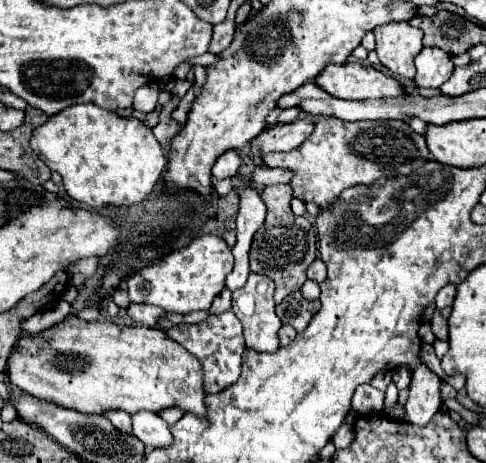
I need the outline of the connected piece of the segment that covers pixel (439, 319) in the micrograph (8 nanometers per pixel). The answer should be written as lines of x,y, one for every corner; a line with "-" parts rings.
444,308
444,310
438,310
434,312
430,324
432,324
432,332
436,338
440,340
448,340
448,316
450,316
450,308

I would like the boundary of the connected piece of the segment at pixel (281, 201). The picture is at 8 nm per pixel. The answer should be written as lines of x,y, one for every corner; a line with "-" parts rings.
280,184
280,186
266,186
262,190
262,198
268,206
266,222
264,226
254,234
252,248
250,248
250,270
266,274
276,284
274,302
280,304
290,292
300,290
306,282
306,268
316,260
316,232
310,224
310,220
294,216
290,208
292,186

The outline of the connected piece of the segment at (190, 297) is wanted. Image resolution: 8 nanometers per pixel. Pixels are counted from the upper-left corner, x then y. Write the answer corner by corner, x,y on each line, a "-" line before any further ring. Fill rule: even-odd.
204,234
192,240
180,250
168,252
158,262
152,262
126,278
126,290
130,302
144,302
164,308
166,312
188,314
192,310
208,310
212,300
220,294
226,284
226,276
232,272
234,256
228,244
212,234

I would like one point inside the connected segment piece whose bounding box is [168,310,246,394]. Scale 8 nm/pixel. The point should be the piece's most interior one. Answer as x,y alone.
218,343

